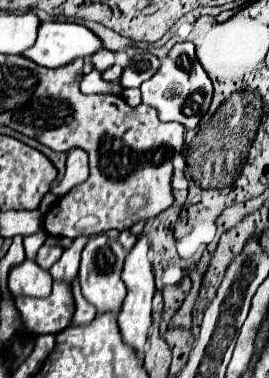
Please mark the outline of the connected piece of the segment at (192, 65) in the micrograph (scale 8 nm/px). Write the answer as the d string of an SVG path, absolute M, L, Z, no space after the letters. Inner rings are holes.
M190 41L176 43L170 49L168 57L162 59L162 67L156 71L156 75L146 83L142 83L140 91L142 91L142 103L154 107L158 111L160 121L178 121L186 129L196 129L200 119L208 113L214 95L212 81L204 71L204 67L200 65L194 51L194 43Z

